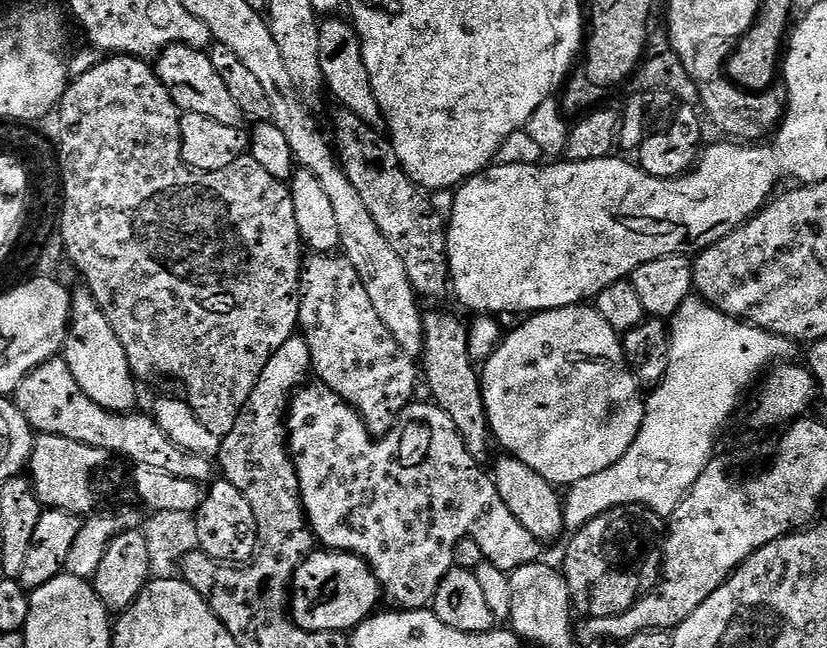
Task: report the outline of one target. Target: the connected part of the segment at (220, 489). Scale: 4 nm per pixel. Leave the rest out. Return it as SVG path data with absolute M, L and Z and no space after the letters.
M213 479L210 487L203 493L200 507L196 509L194 515L199 551L205 552L209 558L229 566L243 566L255 556L260 543L256 519L252 504L244 496L239 483L232 481L231 484L228 480Z

